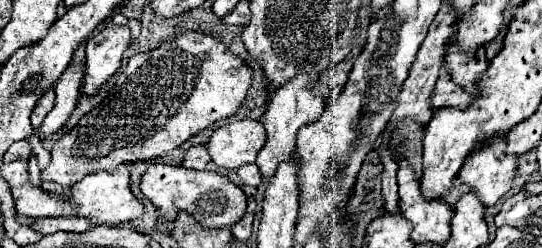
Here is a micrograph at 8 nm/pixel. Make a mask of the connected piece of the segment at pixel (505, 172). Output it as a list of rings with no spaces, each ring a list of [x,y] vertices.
[[[494,140],[494,144],[482,148],[478,156],[470,156],[466,168],[458,172],[458,180],[470,186],[470,192],[478,196],[484,208],[492,208],[512,188],[518,160],[506,156],[502,148],[506,148],[506,140]]]

